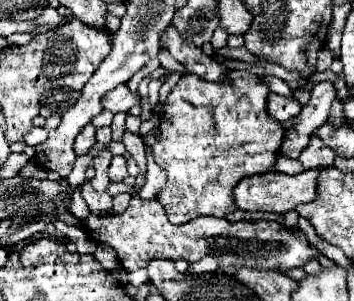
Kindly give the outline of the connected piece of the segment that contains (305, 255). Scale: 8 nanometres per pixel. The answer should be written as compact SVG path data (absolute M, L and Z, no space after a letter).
M133 197L131 205L121 215L97 217L91 215L85 219L87 233L111 245L117 251L119 263L127 271L137 271L149 265L149 259L167 259L167 261L199 261L205 255L217 257L219 265L239 265L239 267L265 267L275 271L289 271L293 267L303 267L307 259L319 253L299 229L287 229L275 221L257 221L257 223L229 223L219 217L197 217L185 225L173 225L167 221L167 215L157 203L157 199L145 201Z

